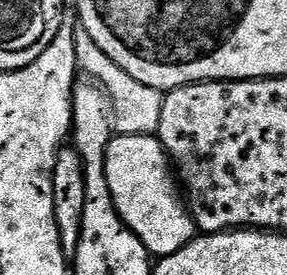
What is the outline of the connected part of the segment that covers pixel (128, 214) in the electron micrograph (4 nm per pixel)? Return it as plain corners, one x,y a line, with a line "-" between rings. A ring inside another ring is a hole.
113,135
104,155
104,177
110,186
116,213
148,247
153,257
163,258
174,254
197,235
198,229
192,223
185,201
178,191
168,155
155,135

